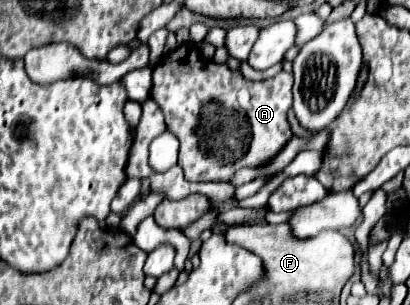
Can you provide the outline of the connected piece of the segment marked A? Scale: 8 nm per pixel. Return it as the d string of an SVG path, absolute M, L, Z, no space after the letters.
M193 40L189 42L183 42L181 46L177 46L173 52L165 54L159 64L155 64L153 68L153 86L151 86L151 100L161 108L163 116L165 116L165 124L167 124L167 130L173 132L181 144L179 148L179 164L185 172L185 178L189 182L221 182L221 180L229 180L237 170L241 168L261 168L261 164L269 164L281 150L283 146L291 140L293 132L291 132L291 126L289 126L289 120L287 120L287 112L291 110L293 106L293 94L291 94L291 86L293 86L293 74L289 72L279 72L277 76L269 78L269 80L259 80L259 82L253 82L253 80L247 80L241 70L231 70L227 64L217 64L213 60L205 60L201 54L199 54L199 48Z

